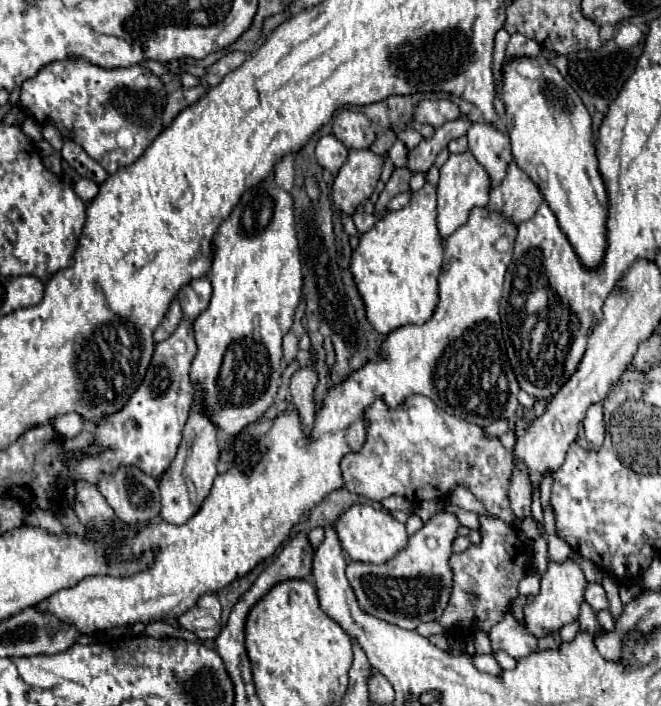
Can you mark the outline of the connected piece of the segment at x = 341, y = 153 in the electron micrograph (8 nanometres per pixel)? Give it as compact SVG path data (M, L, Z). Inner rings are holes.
M333 134L323 136L317 142L317 162L321 164L321 168L329 170L333 176L339 172L339 168L345 164L347 160L347 148L341 144L341 140L337 140Z

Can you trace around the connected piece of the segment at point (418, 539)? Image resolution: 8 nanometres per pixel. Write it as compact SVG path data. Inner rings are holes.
M439 512L435 514L419 532L415 532L409 538L407 548L403 548L393 560L377 566L377 564L365 564L365 562L349 562L347 564L347 580L353 588L353 594L357 596L357 604L363 612L377 616L379 620L397 624L399 628L415 630L421 622L433 622L437 620L447 604L449 604L449 592L453 588L453 570L451 570L451 556L453 556L453 542L459 532L459 520L453 512Z

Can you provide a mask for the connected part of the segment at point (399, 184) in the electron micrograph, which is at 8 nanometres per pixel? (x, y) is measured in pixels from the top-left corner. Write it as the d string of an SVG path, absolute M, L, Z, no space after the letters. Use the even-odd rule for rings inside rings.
M399 168L391 174L389 182L385 184L385 190L379 194L379 200L375 204L375 214L377 218L381 218L385 214L385 208L389 204L389 200L405 190L409 190L409 178L411 178L411 172L407 168Z

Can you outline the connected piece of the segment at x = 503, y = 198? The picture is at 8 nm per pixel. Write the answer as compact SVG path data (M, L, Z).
M509 162L503 182L491 190L489 208L513 218L515 224L521 224L529 220L541 204L543 196L537 184L515 162Z

